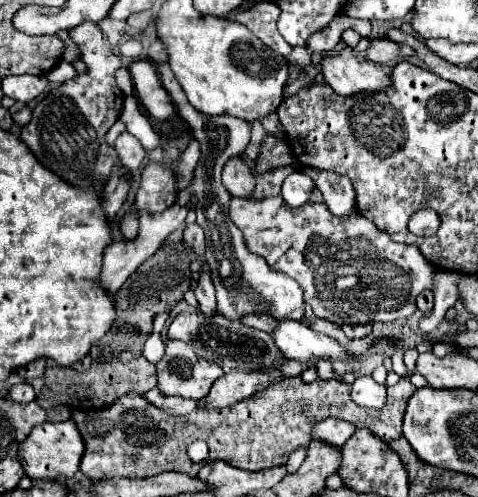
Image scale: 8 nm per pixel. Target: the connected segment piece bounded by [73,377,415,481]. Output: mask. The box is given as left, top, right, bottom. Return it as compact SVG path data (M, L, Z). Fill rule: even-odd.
M285 377L281 381L273 381L267 389L241 401L235 409L195 409L187 417L173 417L157 409L155 405L151 405L145 397L131 391L119 397L113 405L97 409L93 413L73 411L73 419L85 441L85 453L81 457L81 471L85 477L93 481L101 481L109 477L131 477L131 479L153 477L165 471L179 471L179 473L187 473L189 477L195 477L197 471L203 467L203 463L193 463L189 459L187 445L197 439L203 439L209 445L209 461L221 459L237 469L261 471L261 469L269 469L275 465L285 465L293 451L301 447L307 449L309 433L313 425L327 417L349 421L355 427L365 427L385 443L391 443L401 437L403 413L405 413L409 397L415 393L415 385L409 381L409 377L403 377L395 387L387 391L387 403L383 405L383 409L365 409L365 407L355 405L349 397L349 389L351 389L349 383L337 381L337 379L317 379L313 383L303 383L301 377Z

